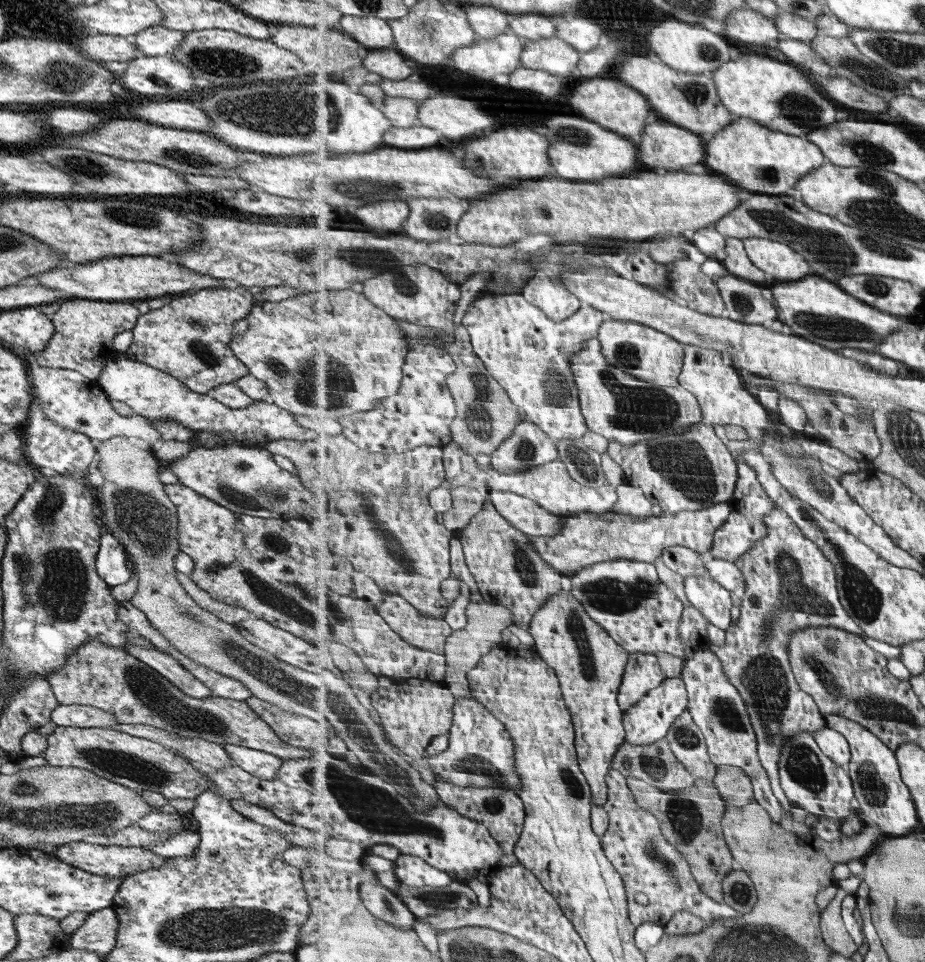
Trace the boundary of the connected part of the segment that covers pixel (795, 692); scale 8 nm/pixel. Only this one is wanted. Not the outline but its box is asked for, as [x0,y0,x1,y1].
[704,504,864,803]

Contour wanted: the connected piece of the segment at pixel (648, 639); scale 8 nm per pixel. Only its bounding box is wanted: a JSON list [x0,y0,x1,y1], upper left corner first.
[571,560,685,658]

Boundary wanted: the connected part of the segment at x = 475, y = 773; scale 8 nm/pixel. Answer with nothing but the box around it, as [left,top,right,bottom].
[425,690,522,796]

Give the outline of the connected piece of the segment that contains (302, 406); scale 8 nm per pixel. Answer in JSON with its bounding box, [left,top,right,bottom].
[229,289,409,422]

